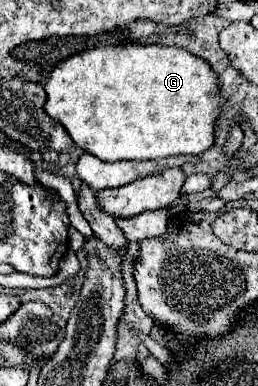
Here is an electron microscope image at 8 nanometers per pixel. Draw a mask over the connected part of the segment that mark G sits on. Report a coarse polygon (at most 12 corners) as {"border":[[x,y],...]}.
{"border":[[162,44],[98,46],[46,112],[102,160],[202,154],[222,96]]}

